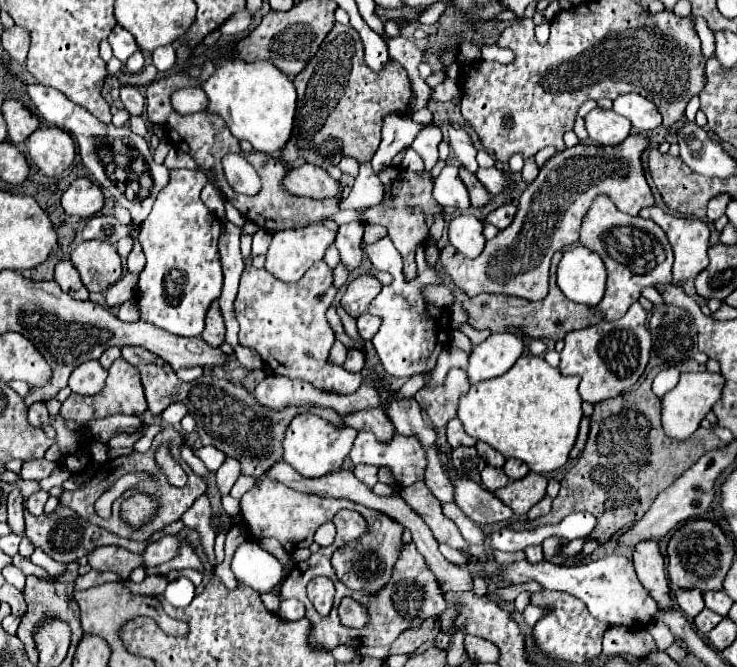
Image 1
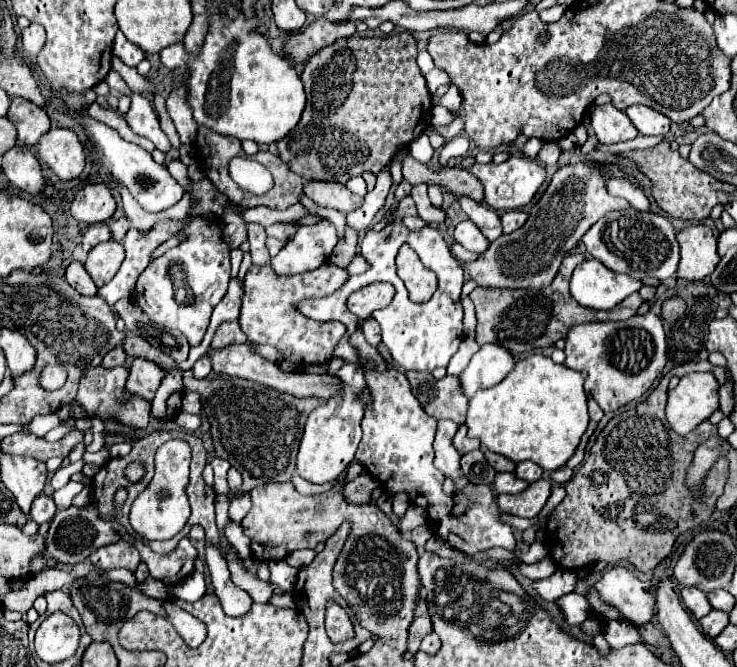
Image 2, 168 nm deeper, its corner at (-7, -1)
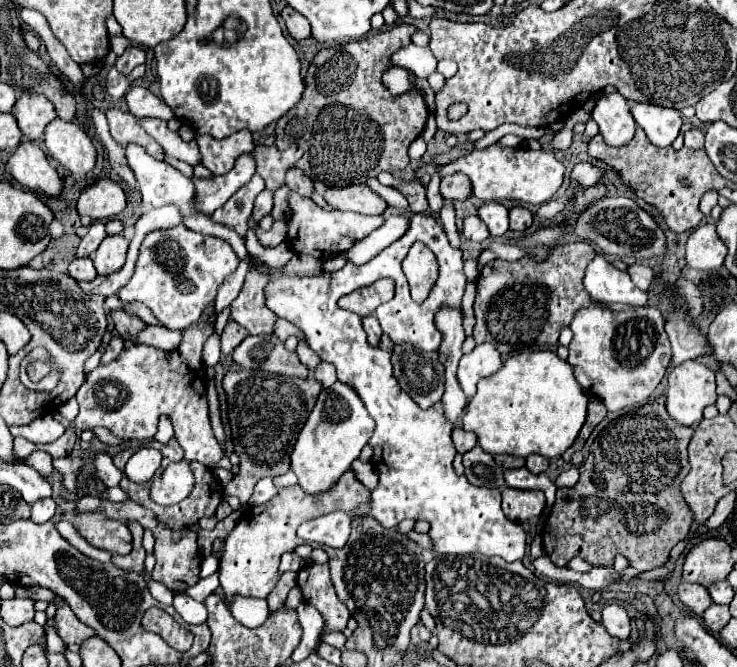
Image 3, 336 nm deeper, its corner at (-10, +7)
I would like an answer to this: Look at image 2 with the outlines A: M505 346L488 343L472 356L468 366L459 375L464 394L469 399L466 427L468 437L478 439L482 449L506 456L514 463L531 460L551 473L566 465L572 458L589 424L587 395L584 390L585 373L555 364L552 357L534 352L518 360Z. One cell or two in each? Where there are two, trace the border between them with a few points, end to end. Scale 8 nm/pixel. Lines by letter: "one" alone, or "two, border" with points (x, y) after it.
A: two, border (518, 360), (500, 381), (489, 387), (479, 389), (469, 399)

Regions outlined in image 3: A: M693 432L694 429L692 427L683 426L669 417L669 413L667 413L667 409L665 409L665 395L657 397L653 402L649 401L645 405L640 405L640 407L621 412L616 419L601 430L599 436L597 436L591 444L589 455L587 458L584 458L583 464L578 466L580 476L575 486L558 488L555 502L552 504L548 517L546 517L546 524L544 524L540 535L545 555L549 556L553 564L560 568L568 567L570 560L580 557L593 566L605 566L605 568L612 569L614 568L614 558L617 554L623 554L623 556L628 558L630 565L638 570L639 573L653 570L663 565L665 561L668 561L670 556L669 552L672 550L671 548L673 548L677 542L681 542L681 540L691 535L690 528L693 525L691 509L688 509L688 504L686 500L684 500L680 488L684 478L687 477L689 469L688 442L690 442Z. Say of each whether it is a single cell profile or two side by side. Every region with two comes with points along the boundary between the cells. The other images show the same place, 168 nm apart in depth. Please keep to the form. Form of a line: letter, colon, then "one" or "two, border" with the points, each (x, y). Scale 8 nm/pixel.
A: one

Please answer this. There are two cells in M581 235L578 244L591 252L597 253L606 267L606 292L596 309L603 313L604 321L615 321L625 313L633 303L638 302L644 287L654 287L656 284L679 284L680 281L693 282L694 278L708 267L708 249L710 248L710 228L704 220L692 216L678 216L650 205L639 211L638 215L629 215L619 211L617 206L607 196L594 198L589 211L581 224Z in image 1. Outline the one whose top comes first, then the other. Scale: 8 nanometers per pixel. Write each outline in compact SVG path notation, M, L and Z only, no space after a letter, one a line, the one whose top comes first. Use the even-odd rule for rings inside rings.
M600 194L592 201L580 227L578 244L597 253L606 267L606 292L596 305L604 321L623 317L629 307L638 302L644 287L672 283L674 254L666 233L654 221L621 212L607 196Z
M650 205L639 211L641 217L654 221L663 229L667 235L667 240L671 244L674 254L672 267L672 282L679 284L680 281L687 283L693 282L694 278L708 267L708 249L710 248L709 237L710 228L704 220L692 216L678 216L660 209L657 205Z

